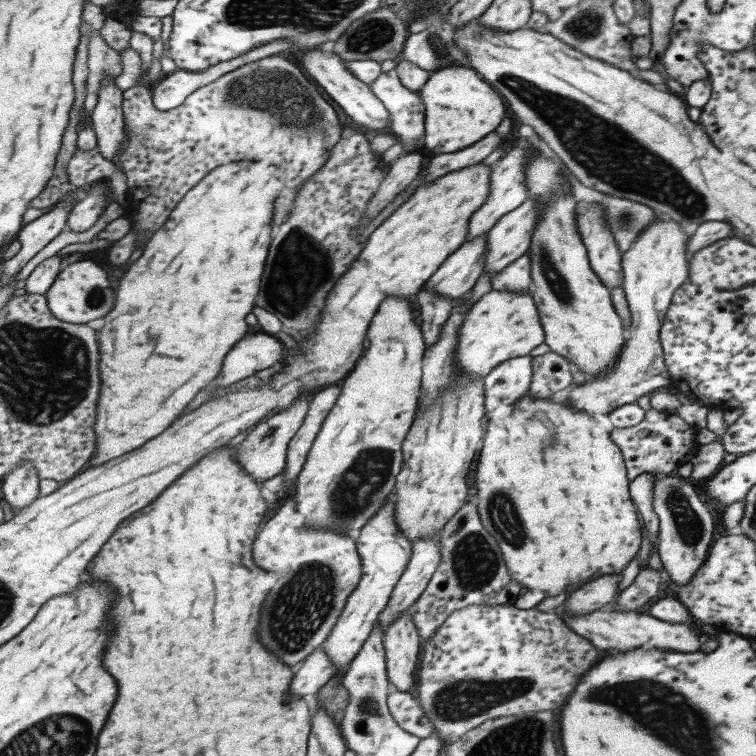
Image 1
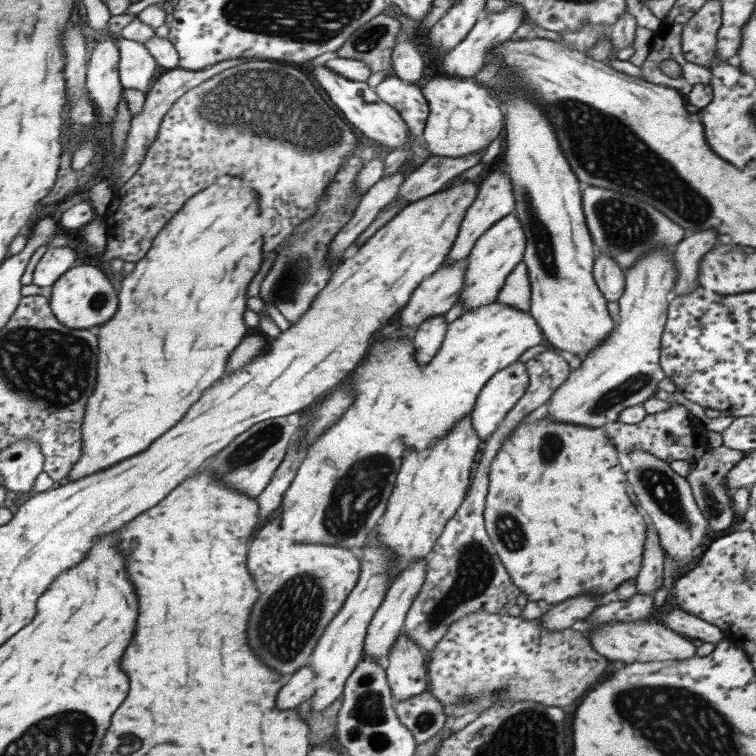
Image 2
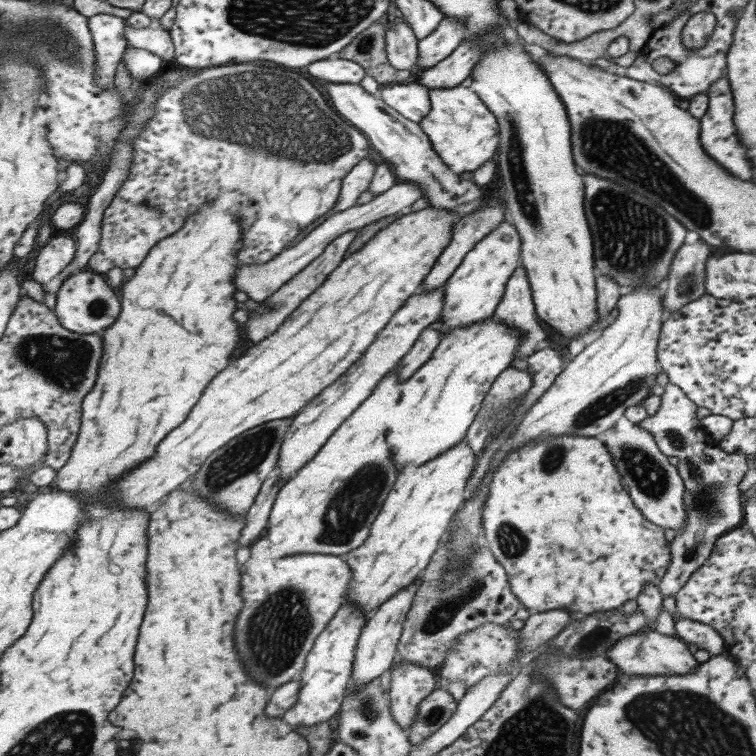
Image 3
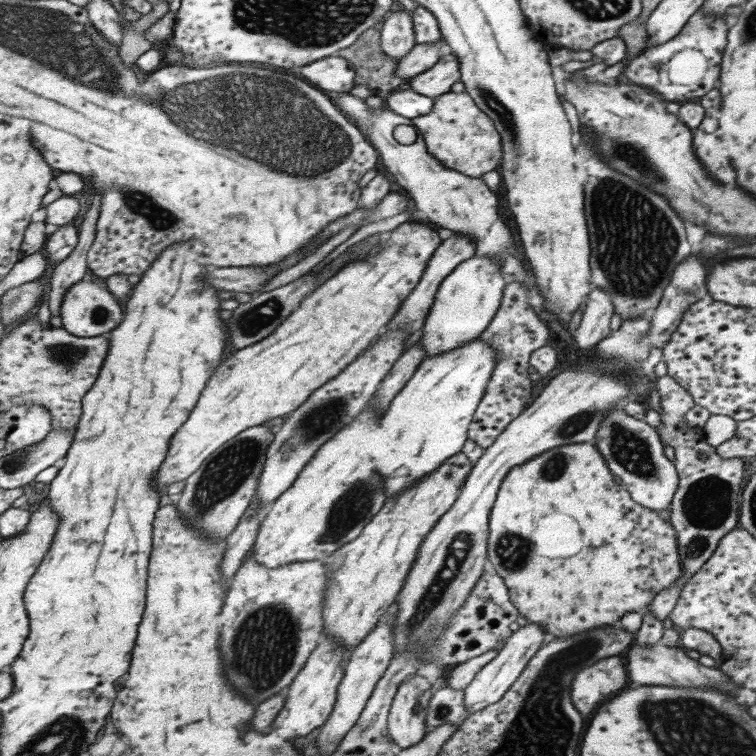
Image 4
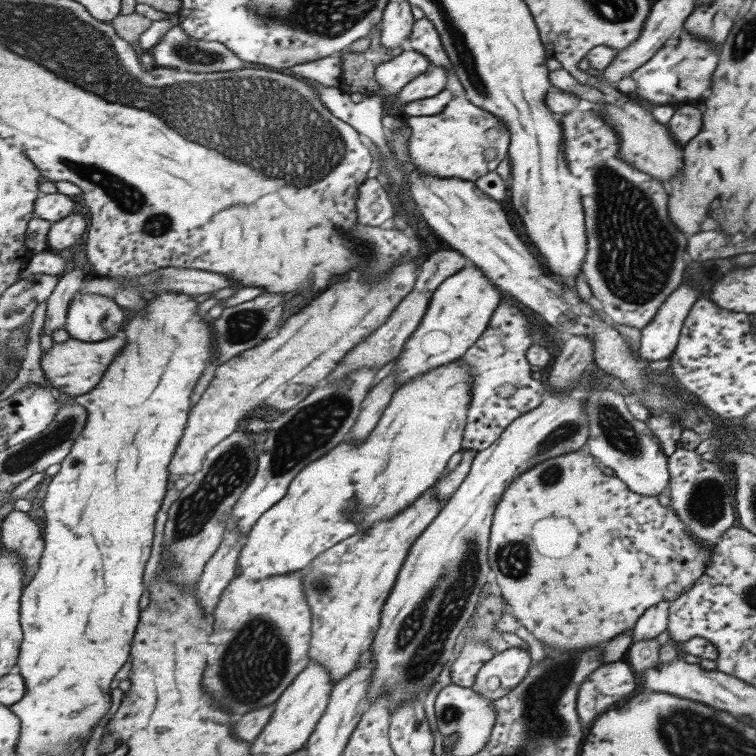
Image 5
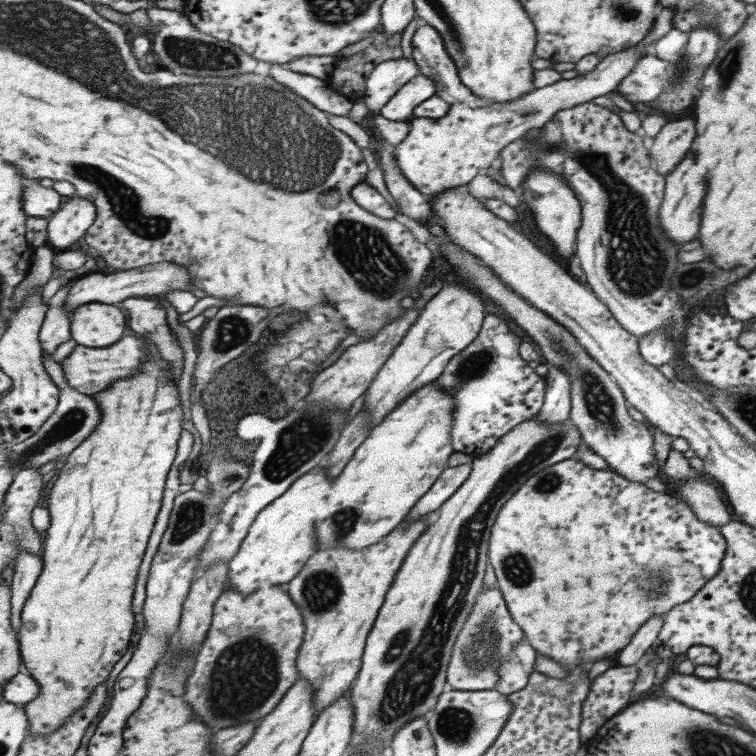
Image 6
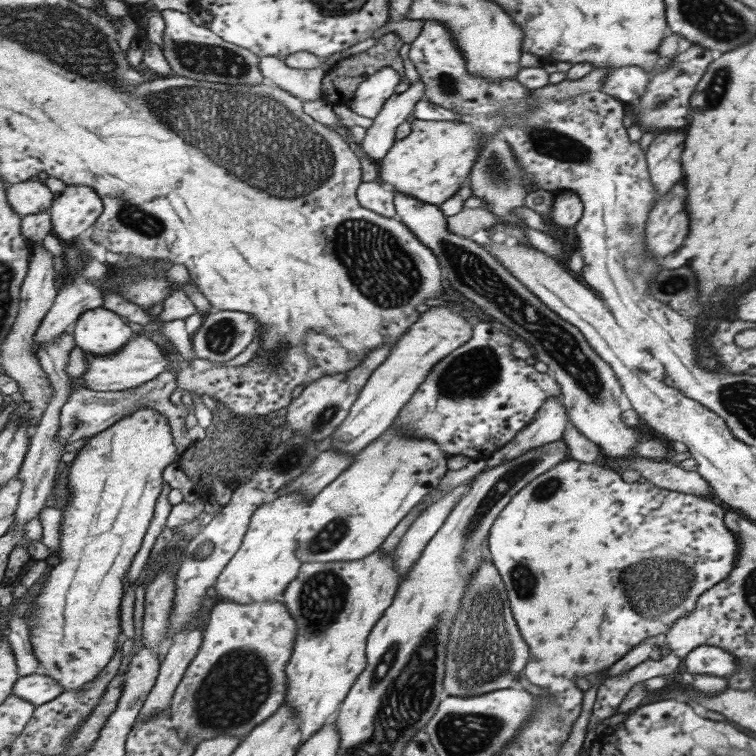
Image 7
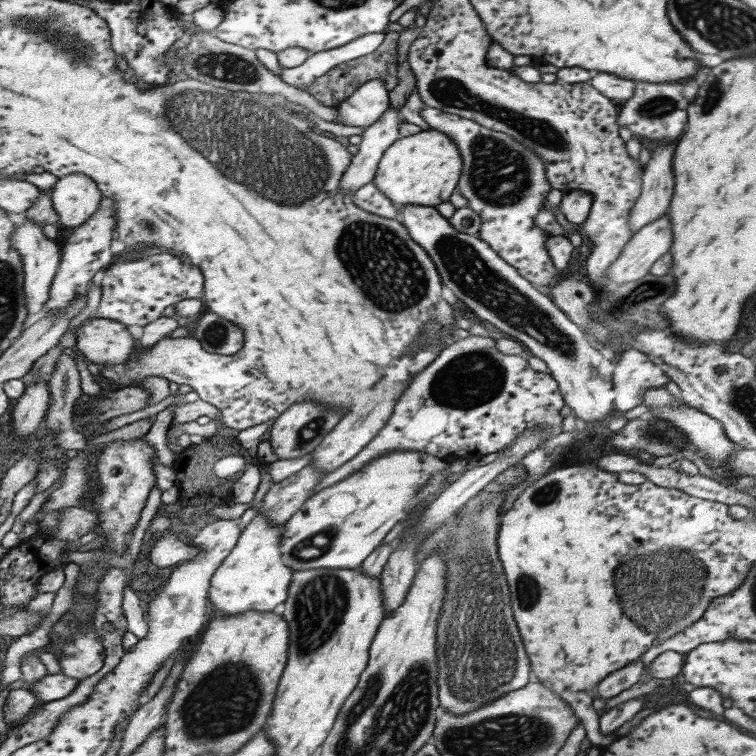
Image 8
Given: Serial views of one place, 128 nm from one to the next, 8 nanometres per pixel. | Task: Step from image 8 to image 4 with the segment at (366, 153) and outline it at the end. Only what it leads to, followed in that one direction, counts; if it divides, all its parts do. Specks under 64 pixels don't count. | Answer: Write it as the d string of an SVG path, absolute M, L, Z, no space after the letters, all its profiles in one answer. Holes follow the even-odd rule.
M448 51L433 68L412 79L410 89L433 99L451 92L451 86L462 77L459 61L455 53Z

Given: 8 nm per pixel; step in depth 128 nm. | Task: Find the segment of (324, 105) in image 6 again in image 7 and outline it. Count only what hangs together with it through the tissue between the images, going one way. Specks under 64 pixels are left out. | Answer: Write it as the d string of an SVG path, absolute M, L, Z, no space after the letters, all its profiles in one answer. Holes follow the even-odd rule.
M368 38L353 46L351 50L347 50L347 52L343 50L343 52L327 58L323 62L323 66L317 68L291 68L287 66L284 59L276 56L264 56L260 59L260 69L266 76L268 82L269 78L271 78L270 83L281 86L283 90L291 92L295 96L301 96L303 100L324 100L323 78L332 69L331 66L337 64L339 60L349 58L349 56L357 56L361 52L367 52L377 42L379 42L377 38Z

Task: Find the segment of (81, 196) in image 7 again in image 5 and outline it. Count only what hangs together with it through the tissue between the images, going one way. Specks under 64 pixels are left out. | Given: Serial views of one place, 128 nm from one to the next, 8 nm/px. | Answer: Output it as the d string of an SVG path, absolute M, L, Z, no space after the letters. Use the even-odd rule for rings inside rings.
M71 213L54 223L48 234L48 247L56 252L81 243L81 236L87 232L87 216Z

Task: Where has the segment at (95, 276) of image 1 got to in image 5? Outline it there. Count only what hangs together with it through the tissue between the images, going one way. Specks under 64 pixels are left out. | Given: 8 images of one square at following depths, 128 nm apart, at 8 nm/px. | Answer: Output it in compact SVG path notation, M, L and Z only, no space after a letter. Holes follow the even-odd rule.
M77 293L67 316L70 337L83 342L99 342L120 335L125 325L125 310L109 296Z

